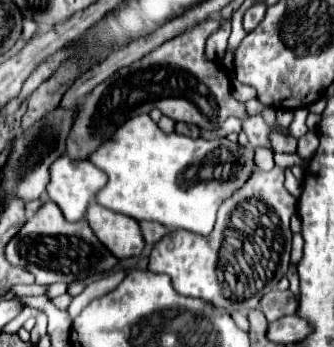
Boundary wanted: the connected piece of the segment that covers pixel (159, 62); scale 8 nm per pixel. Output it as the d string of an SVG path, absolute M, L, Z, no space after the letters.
M207 19L205 23L185 31L183 35L163 43L143 59L129 67L119 69L111 79L97 85L81 105L77 121L67 139L67 155L73 159L87 159L113 131L127 119L161 109L173 121L193 123L201 129L215 129L227 117L235 115L245 119L245 107L231 97L231 81L225 71L205 57L205 41L219 27L219 21Z

